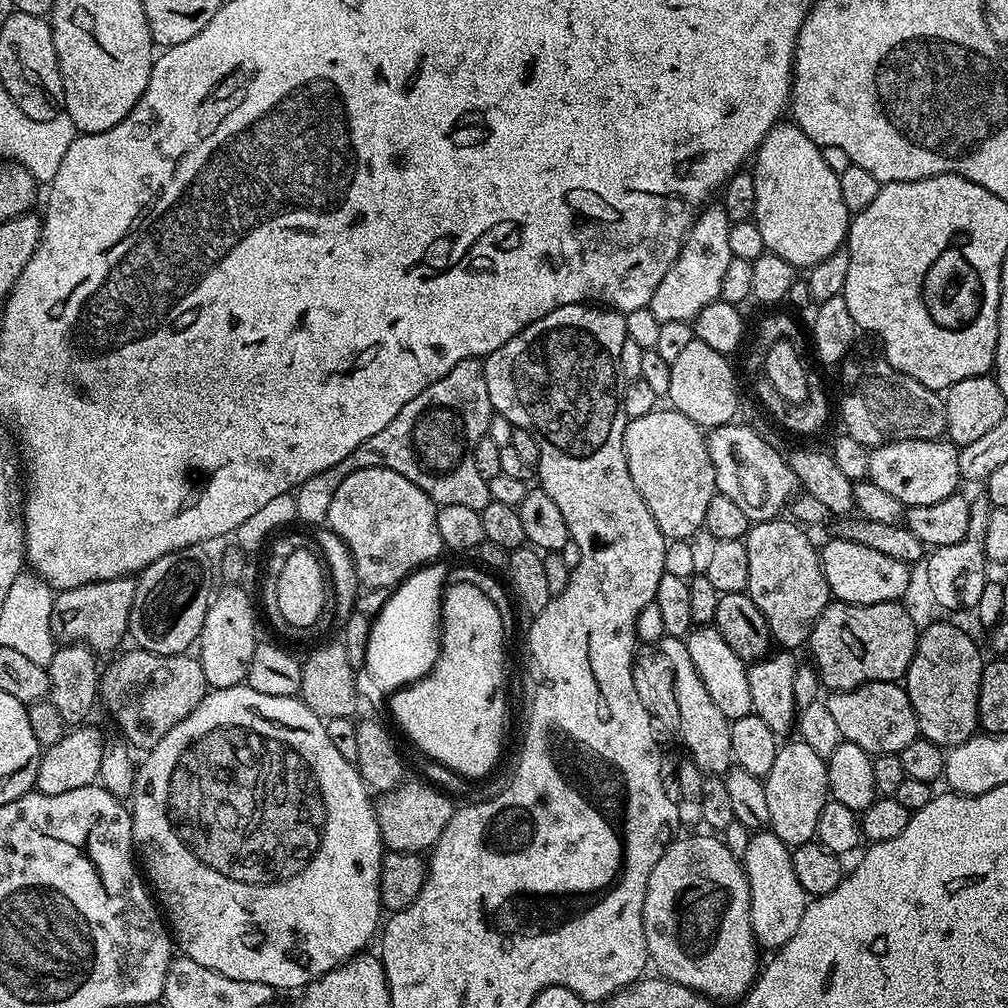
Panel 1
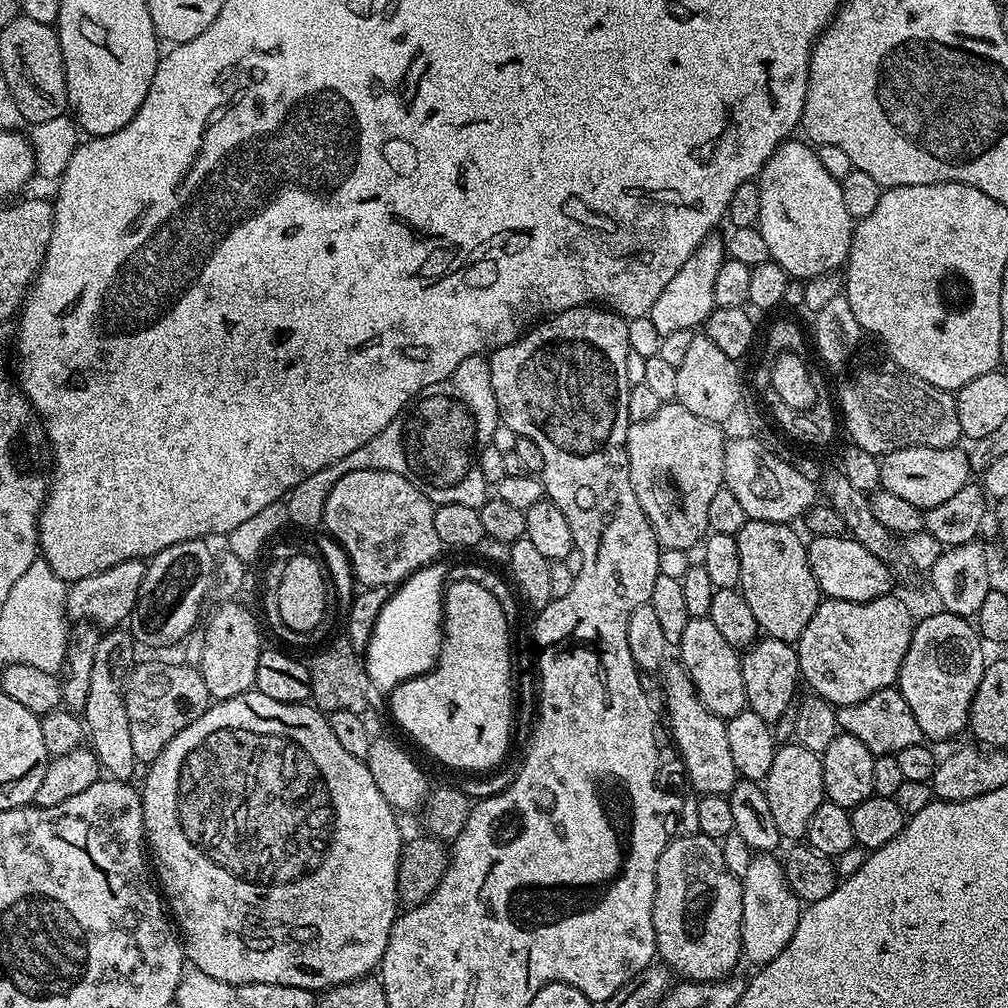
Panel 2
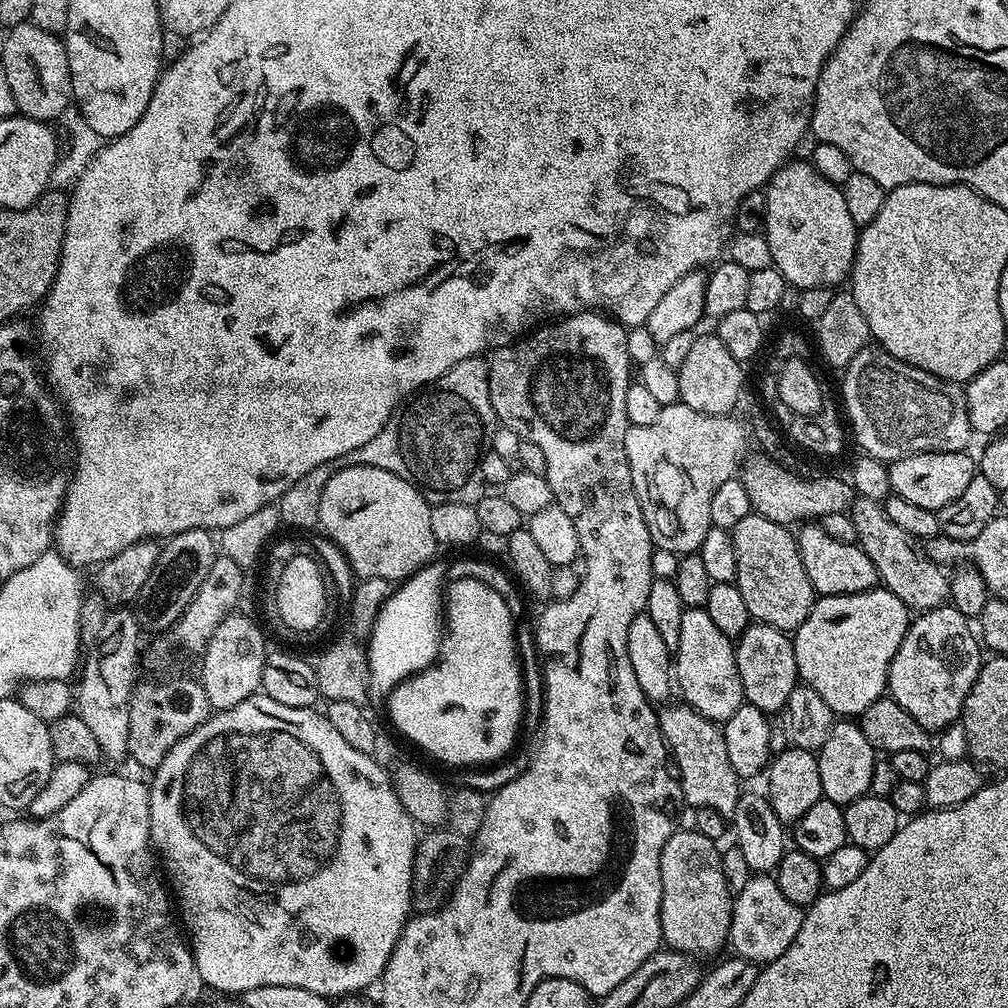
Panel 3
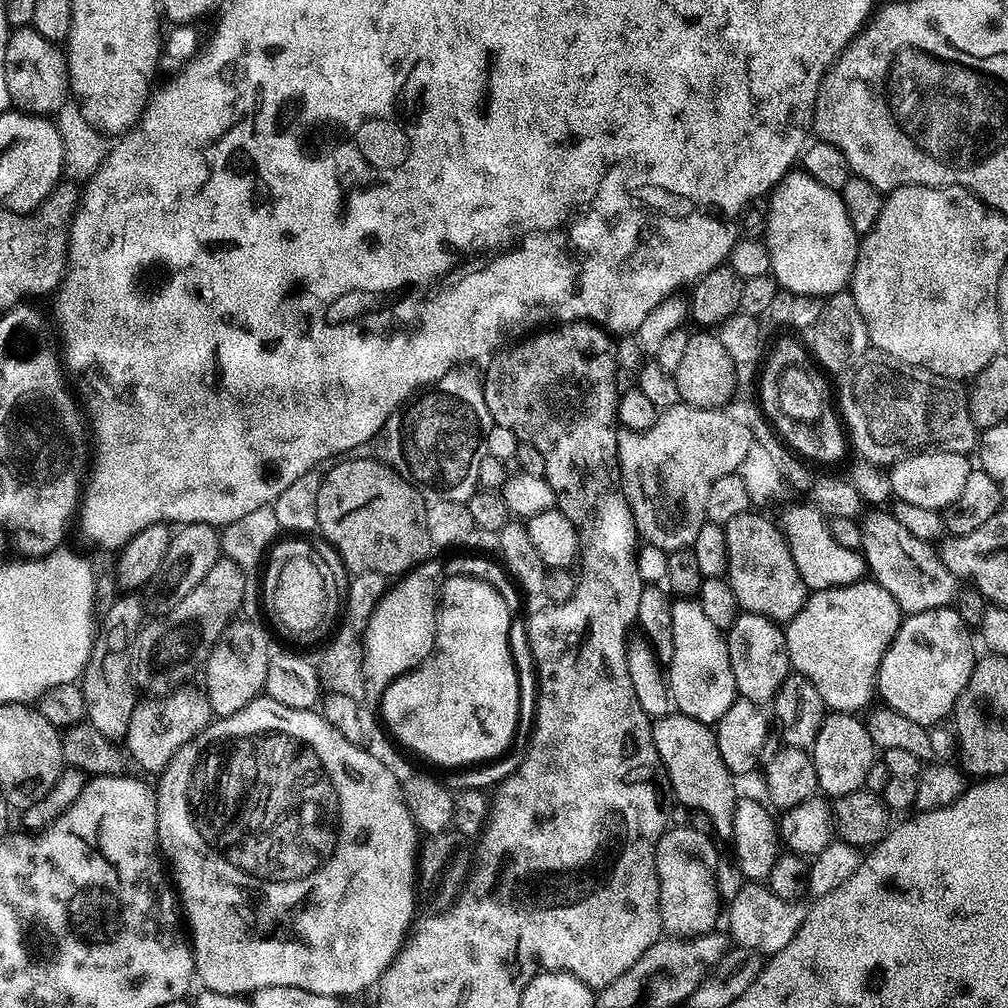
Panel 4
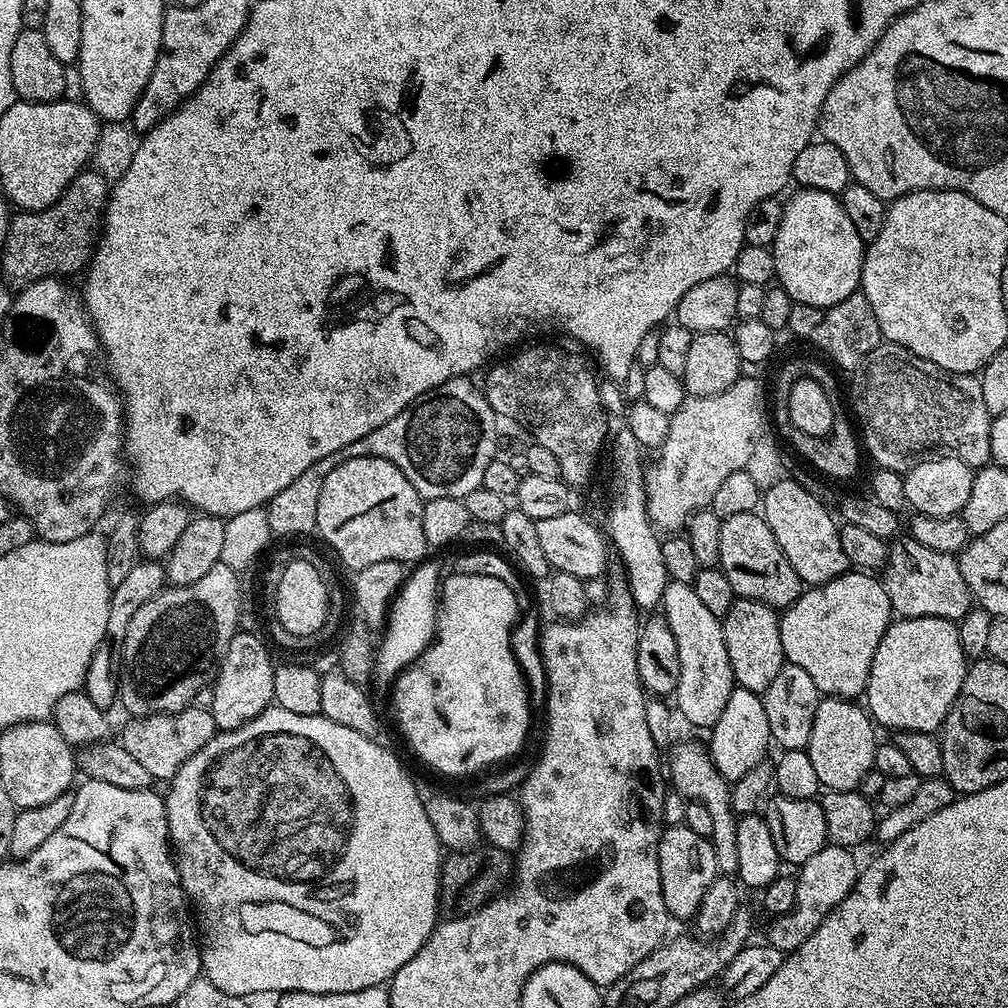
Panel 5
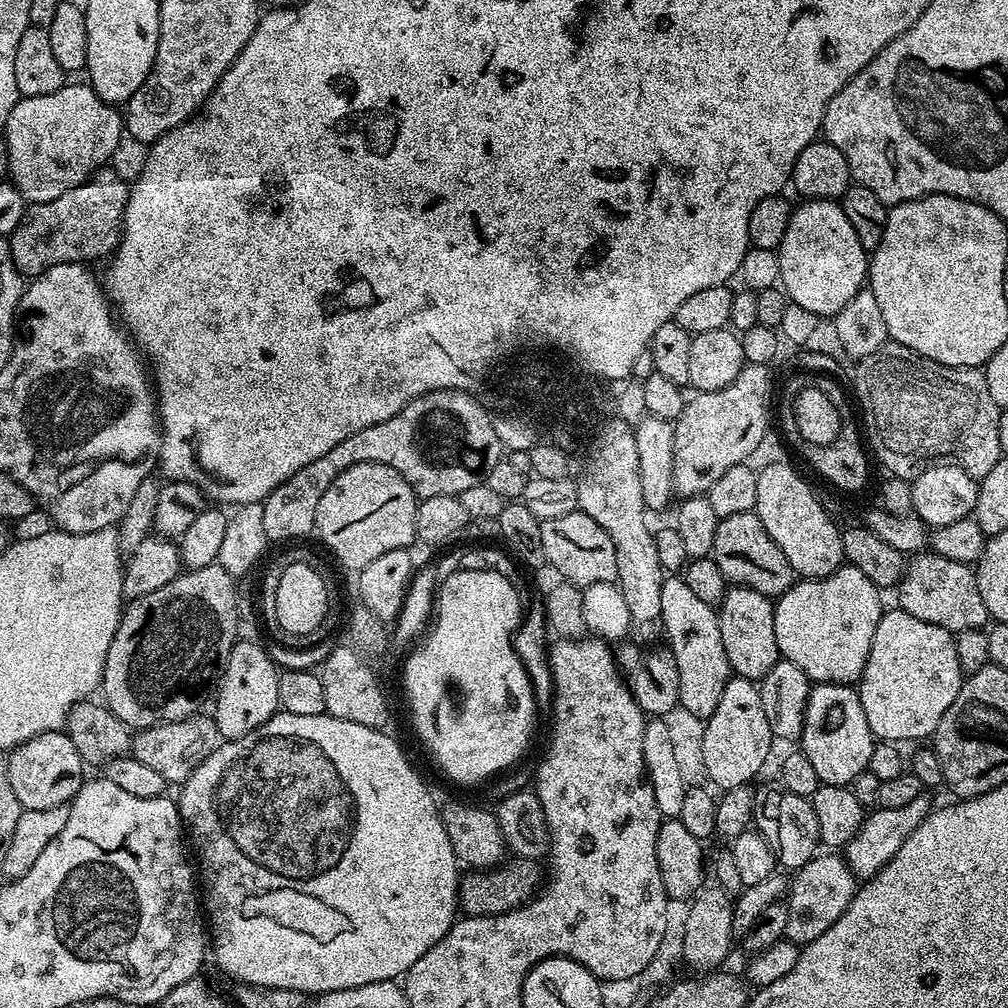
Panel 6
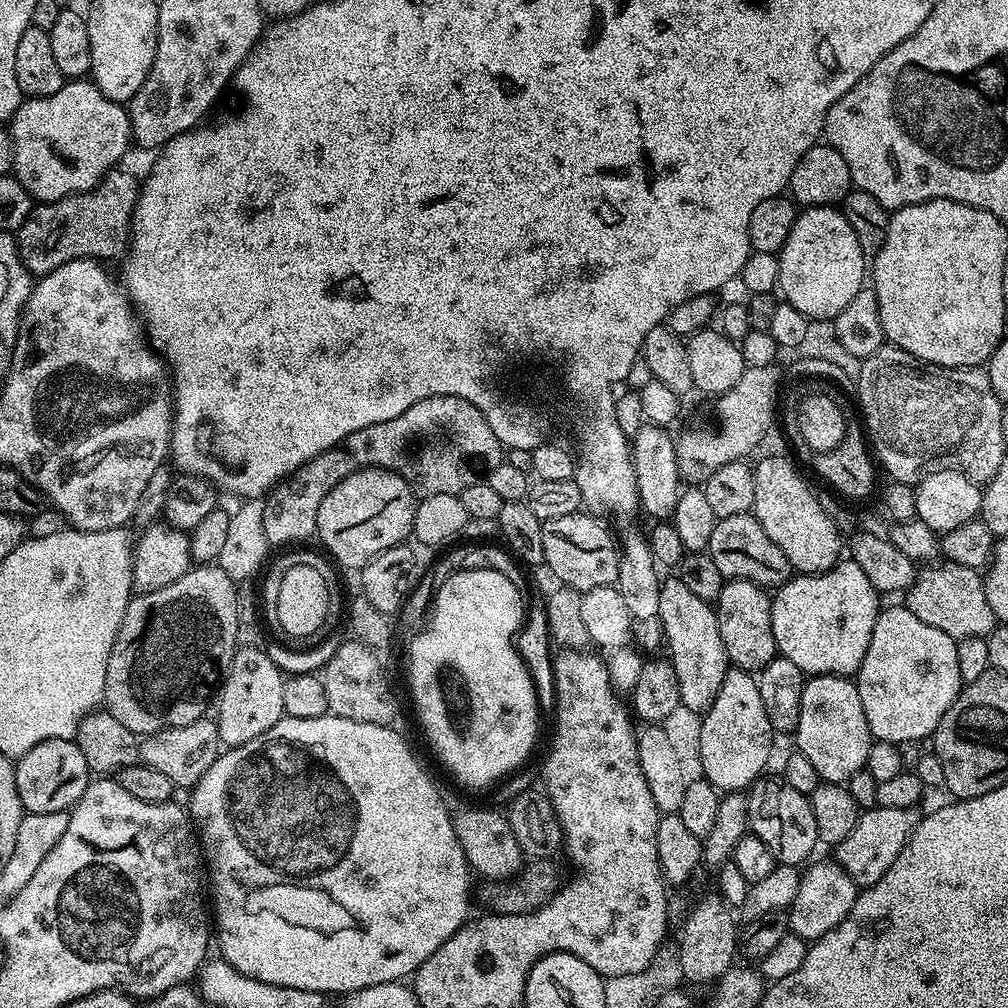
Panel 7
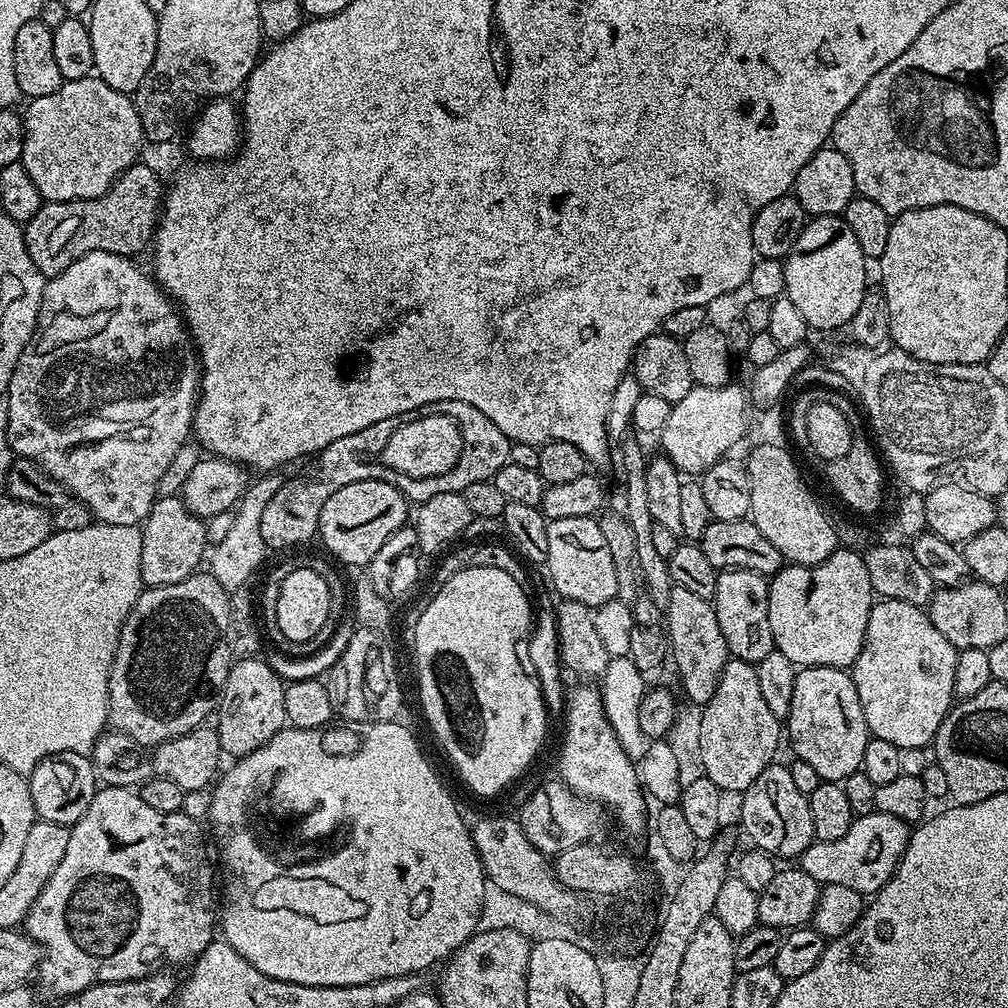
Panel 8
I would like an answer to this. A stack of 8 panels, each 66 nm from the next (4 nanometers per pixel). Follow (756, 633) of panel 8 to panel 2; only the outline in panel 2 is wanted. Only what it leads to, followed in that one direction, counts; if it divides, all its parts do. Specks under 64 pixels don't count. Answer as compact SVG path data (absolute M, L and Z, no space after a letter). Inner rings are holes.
M764 636L757 639L756 643L741 655L740 665L742 686L746 686L748 708L754 714L758 714L758 718L771 725L775 725L776 720L782 719L784 715L787 717L797 699L796 687L801 687L802 684L800 663L795 647L773 636Z

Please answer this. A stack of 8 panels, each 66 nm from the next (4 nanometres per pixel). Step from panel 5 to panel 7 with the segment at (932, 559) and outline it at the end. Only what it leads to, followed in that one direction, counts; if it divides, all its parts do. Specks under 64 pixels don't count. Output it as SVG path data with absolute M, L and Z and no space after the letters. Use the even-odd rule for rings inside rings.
M951 562L941 566L928 566L917 575L915 583L906 593L906 606L914 618L922 618L926 626L942 630L957 642L966 638L987 637L998 621L986 598L984 576L975 568L958 566Z

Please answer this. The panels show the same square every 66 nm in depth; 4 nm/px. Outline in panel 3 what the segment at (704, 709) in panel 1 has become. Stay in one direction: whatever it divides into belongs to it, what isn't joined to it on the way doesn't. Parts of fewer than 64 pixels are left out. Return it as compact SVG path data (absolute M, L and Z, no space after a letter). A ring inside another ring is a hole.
M687 706L670 707L661 707L658 715L660 733L664 736L675 775L676 772L680 775L678 792L680 788L685 802L693 804L693 809L709 808L722 817L731 818L738 806L738 798L742 795L742 781L736 775L734 766L730 766L721 725L715 720L706 719Z

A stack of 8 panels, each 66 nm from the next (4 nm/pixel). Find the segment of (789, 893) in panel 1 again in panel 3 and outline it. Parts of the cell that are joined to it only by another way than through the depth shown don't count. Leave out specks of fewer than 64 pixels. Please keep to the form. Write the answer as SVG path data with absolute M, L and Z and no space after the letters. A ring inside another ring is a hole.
M753 875L746 882L746 886L742 886L742 890L734 896L732 922L728 928L728 940L736 951L733 953L739 959L751 960L757 966L777 960L786 950L786 946L794 942L802 926L804 914L805 909L790 902L771 875Z

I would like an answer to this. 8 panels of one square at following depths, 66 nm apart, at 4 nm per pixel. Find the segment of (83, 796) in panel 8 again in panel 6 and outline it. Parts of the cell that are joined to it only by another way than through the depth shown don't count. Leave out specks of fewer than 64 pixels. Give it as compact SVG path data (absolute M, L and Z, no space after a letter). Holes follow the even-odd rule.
M67 731L43 732L26 742L16 745L7 753L8 777L10 778L10 790L14 790L14 798L18 798L21 809L50 810L50 806L71 805L72 800L78 794L86 779L86 765L78 754L74 742L70 742Z

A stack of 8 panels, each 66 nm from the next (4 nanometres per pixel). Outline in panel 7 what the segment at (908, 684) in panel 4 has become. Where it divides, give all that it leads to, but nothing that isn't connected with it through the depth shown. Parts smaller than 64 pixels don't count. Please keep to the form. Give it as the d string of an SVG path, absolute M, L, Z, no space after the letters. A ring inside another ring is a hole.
M907 606L881 611L870 634L870 646L866 646L866 658L854 674L873 740L905 746L911 740L927 741L935 733L942 714L950 710L962 687L956 646L957 641L942 630L914 618Z

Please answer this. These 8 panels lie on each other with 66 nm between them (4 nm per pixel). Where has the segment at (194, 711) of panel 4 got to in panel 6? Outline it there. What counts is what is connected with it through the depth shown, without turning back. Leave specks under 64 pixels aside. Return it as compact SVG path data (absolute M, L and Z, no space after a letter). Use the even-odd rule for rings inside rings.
M197 714L188 720L169 724L155 724L139 729L132 737L130 754L138 762L150 766L169 784L183 785L194 774L200 763L222 743L222 737L215 719L211 715Z

